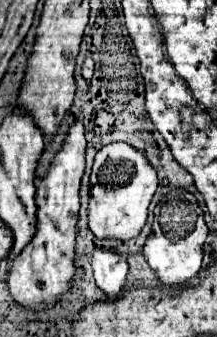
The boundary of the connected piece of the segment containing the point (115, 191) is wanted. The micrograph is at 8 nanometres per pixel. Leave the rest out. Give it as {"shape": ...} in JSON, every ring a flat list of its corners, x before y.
{"shape":[[109,143,95,155,91,173,89,229,97,239,129,241,137,237,147,221,147,209,157,189,157,173,143,153,127,143]]}

